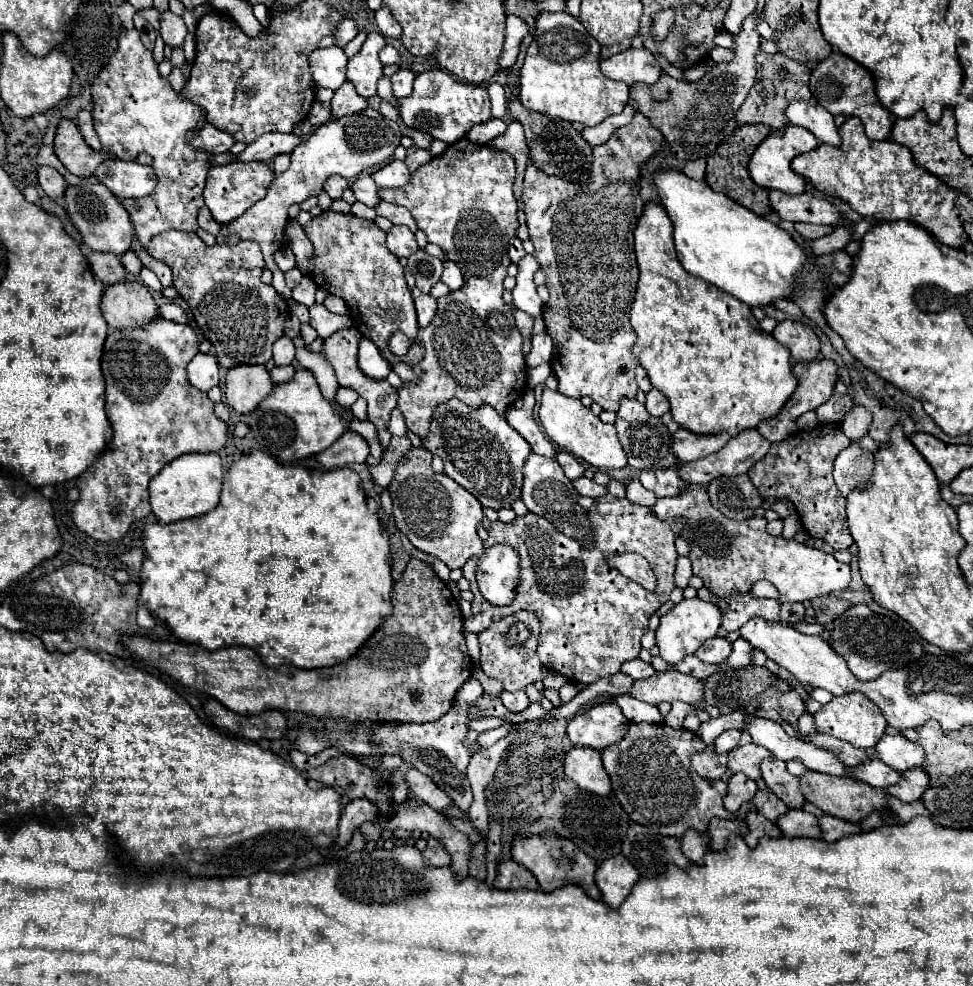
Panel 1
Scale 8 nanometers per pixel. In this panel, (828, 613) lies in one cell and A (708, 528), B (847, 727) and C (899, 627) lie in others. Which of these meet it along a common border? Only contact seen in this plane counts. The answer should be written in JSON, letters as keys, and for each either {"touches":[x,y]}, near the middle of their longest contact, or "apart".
{"A":{"touches":[823,595]},"B":"apart","C":{"touches":[841,614]}}

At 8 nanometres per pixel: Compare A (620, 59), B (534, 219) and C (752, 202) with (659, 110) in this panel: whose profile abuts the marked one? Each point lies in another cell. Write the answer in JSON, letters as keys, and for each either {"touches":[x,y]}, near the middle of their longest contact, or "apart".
{"A":{"touches":[645,84]},"B":{"touches":[652,124]},"C":{"touches":[718,145]}}

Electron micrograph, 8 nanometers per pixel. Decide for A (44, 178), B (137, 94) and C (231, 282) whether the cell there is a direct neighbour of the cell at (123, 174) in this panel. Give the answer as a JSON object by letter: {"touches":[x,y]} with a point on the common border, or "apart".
{"A":"apart","B":{"touches":[147,194]},"C":"apart"}

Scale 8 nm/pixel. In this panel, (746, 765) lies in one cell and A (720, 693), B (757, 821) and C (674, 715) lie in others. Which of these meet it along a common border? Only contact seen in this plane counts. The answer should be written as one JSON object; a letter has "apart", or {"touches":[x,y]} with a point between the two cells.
{"A":"apart","B":"apart","C":"apart"}

